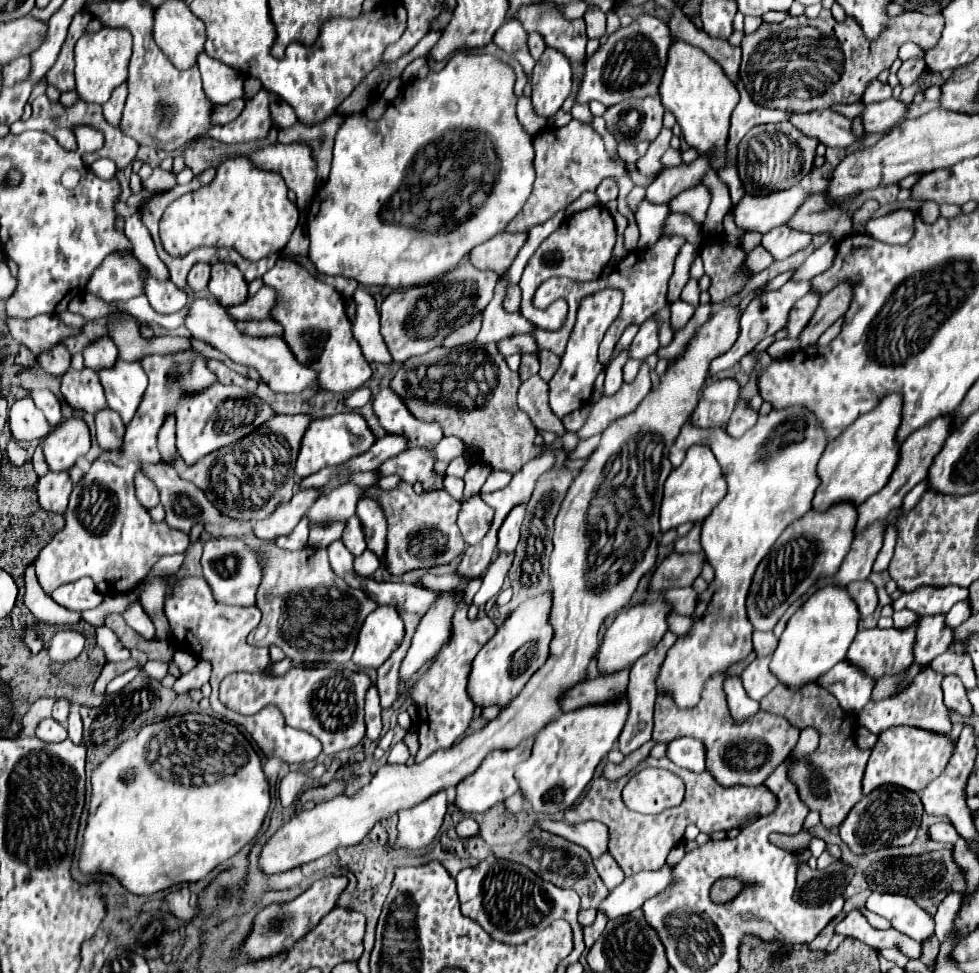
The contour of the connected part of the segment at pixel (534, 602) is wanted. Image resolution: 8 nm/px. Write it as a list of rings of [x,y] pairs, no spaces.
[[[544,593],[540,597],[526,599],[478,651],[468,677],[470,699],[478,707],[510,705],[534,671],[544,665],[544,659],[548,657],[548,639],[552,639],[552,627],[548,627],[548,593]]]

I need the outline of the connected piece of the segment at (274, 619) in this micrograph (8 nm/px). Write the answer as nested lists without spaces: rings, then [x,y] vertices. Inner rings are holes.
[[[268,541],[256,553],[264,569],[256,593],[256,607],[262,611],[262,621],[254,631],[254,645],[278,645],[294,663],[348,663],[356,647],[358,631],[378,603],[364,591],[346,585],[332,571],[326,549],[306,547],[288,551]]]

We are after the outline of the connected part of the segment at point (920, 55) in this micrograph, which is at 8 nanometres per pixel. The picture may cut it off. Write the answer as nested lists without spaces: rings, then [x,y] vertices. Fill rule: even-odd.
[[[904,43],[902,47],[900,47],[900,55],[898,55],[902,61],[906,61],[906,59],[910,59],[910,57],[916,57],[916,59],[924,59],[926,57],[926,49],[922,51],[918,45],[914,45],[914,43]]]

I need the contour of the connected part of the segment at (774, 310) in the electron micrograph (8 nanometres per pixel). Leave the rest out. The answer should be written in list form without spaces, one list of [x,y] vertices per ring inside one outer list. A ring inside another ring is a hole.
[[[788,281],[788,283],[782,285],[780,289],[768,291],[768,293],[764,293],[764,295],[752,299],[750,305],[744,309],[744,313],[742,313],[742,317],[740,317],[740,335],[738,335],[736,343],[734,343],[726,353],[722,353],[720,357],[716,357],[716,359],[710,363],[710,371],[708,371],[706,383],[712,381],[712,377],[714,377],[718,371],[728,369],[728,367],[732,367],[734,363],[738,363],[740,357],[746,355],[746,353],[750,353],[758,341],[762,341],[764,337],[774,335],[778,329],[784,329],[788,311],[790,311],[792,305],[794,305],[800,297],[804,297],[808,291],[810,291],[810,283],[808,283],[808,281],[798,281],[798,283],[796,283],[796,281]]]

